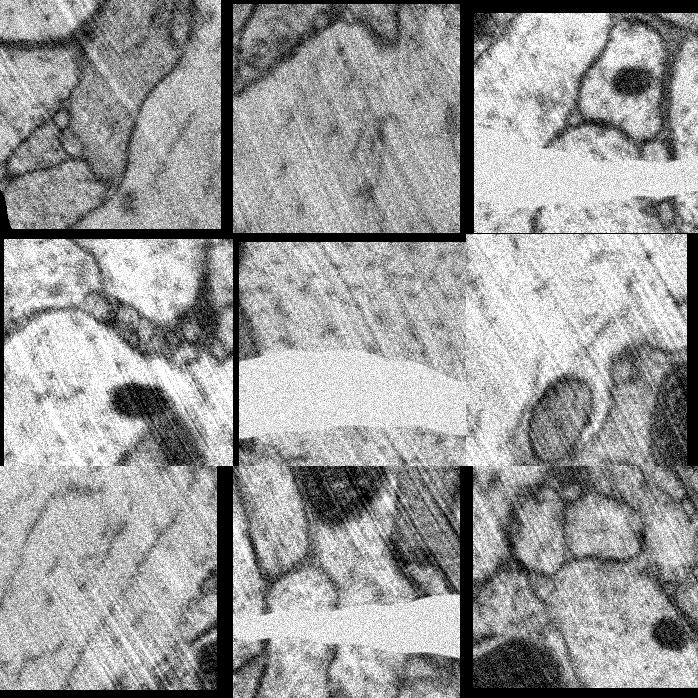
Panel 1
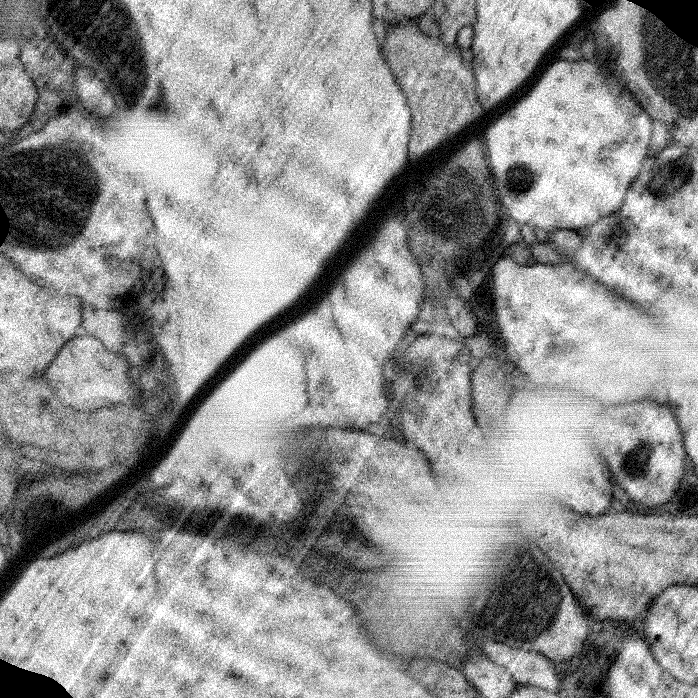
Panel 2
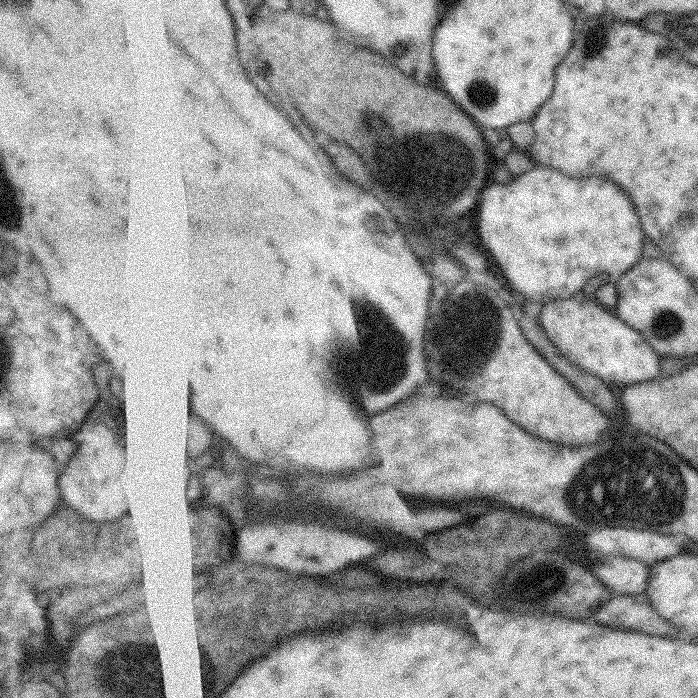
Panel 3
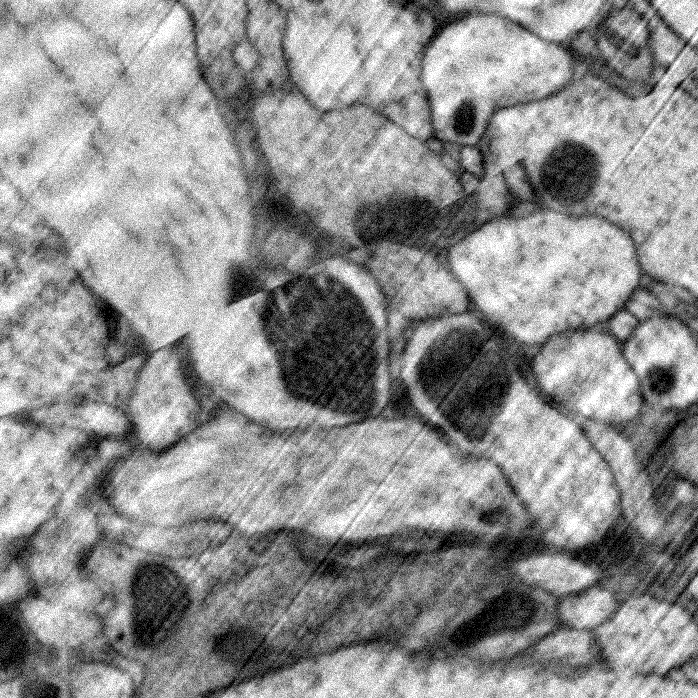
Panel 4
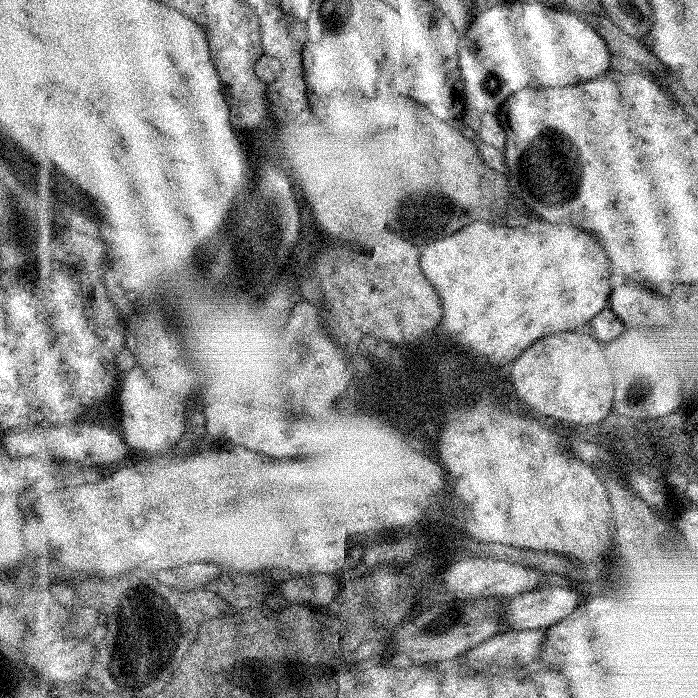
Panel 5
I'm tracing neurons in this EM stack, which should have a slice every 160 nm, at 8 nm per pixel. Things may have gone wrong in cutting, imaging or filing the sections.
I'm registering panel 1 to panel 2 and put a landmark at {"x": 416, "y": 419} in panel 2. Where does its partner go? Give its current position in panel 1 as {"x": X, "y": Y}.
{"x": 324, "y": 18}

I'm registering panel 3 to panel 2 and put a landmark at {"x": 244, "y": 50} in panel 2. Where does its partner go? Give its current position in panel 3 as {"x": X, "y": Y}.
{"x": 96, "y": 141}

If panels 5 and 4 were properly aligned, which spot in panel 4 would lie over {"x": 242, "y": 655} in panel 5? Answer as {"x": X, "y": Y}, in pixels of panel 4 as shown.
{"x": 262, "y": 629}

